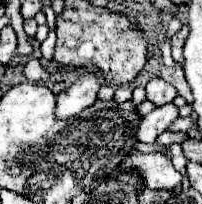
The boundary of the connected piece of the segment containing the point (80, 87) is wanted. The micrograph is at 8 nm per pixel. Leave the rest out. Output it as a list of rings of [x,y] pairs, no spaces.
[[[84,78],[56,96],[56,118],[66,120],[96,102],[100,90],[98,78]]]

